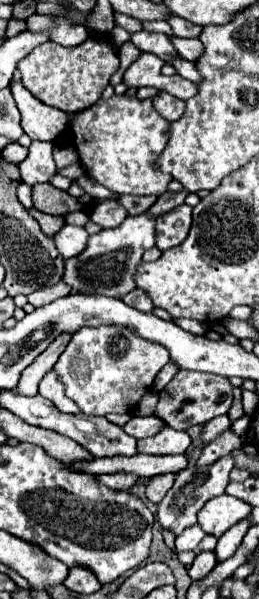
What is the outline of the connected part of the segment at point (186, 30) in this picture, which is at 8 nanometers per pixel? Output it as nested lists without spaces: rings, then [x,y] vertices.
[[[174,16],[172,20],[168,20],[168,24],[172,26],[174,36],[178,36],[178,38],[198,38],[202,34],[202,26],[194,26],[192,22],[182,20],[178,16]]]

